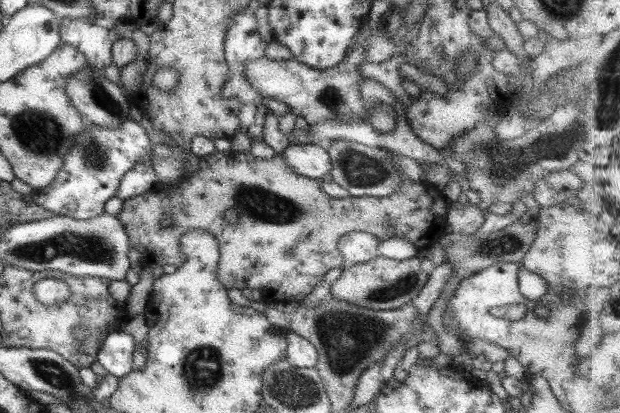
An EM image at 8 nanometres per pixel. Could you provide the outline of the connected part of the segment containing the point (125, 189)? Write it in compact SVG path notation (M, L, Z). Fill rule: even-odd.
M141 162L135 164L128 172L124 173L114 197L124 201L128 197L145 195L147 192L155 190L157 179L154 175L155 173L150 167L146 167Z

